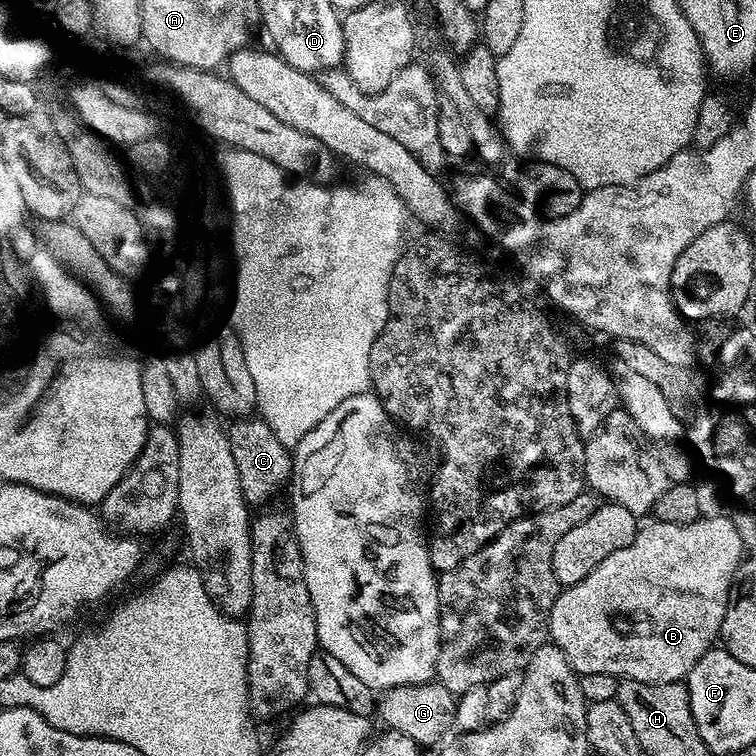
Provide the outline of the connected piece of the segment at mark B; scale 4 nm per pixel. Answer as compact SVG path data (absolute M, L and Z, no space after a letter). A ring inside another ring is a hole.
M724 514L706 516L689 524L651 522L652 524L646 525L645 528L643 525L637 531L634 542L630 542L630 546L622 546L622 550L614 550L614 554L610 554L610 558L602 558L602 562L598 562L598 566L594 566L594 570L590 570L590 574L586 574L586 578L582 578L582 582L569 584L561 591L560 597L557 598L550 610L548 635L551 643L556 644L558 650L562 650L562 654L566 654L566 658L572 669L576 671L577 676L610 674L620 680L637 680L647 684L678 684L687 677L688 671L694 666L694 662L698 662L698 658L702 658L702 654L706 654L717 643L722 618L726 618L728 599L736 571L738 566L744 563L746 559L746 553L744 553L746 552L746 545L738 534L736 523L729 517L727 520L726 516ZM619 616L625 616L628 619L628 628L620 628L619 622L616 621Z

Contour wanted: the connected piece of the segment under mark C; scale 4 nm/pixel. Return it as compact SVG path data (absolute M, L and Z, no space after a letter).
M259 418L237 419L227 429L230 450L234 454L234 466L238 466L240 485L244 501L253 509L260 510L268 504L284 488L284 483L294 476L294 456L278 438L274 438L274 430L265 420Z

